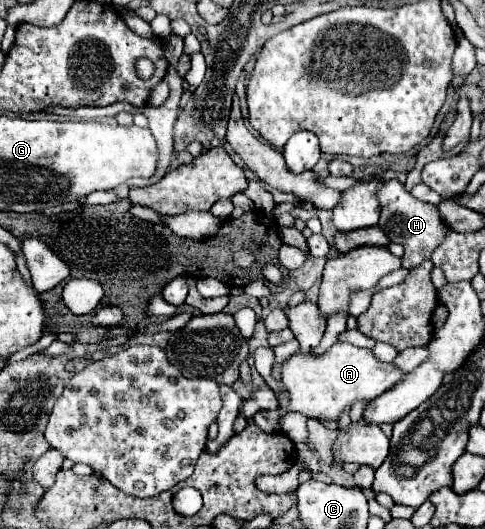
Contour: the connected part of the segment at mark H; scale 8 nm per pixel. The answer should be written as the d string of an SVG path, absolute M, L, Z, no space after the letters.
M389 179L379 185L377 201L381 205L381 229L387 233L389 241L401 243L405 249L403 267L411 269L417 263L429 259L437 243L441 243L441 239L447 233L447 227L441 223L441 217L437 215L437 207L415 199L409 191L405 191L405 187L397 179Z

